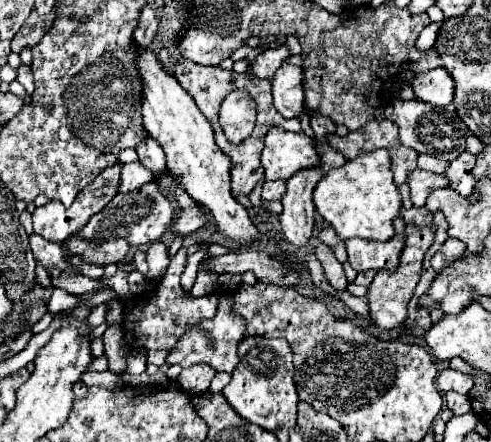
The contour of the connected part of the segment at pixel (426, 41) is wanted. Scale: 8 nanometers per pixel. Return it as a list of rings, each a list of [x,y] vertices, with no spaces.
[[[431,23],[431,25],[427,25],[427,27],[421,31],[419,39],[415,41],[417,51],[427,53],[427,51],[435,45],[435,37],[437,37],[437,29],[439,29],[439,25],[441,25],[441,23]]]

